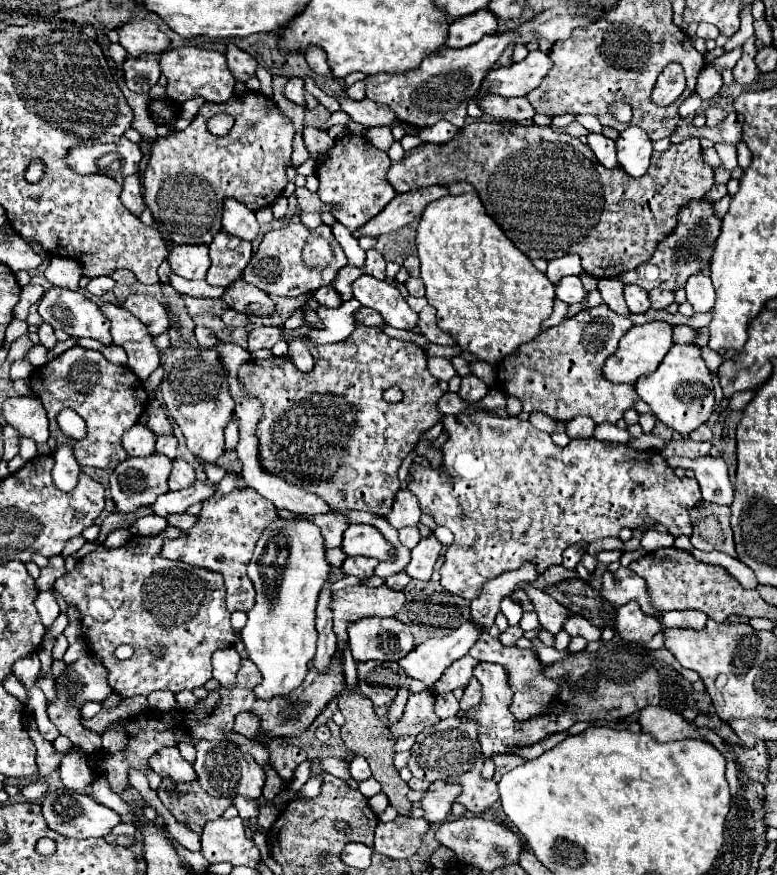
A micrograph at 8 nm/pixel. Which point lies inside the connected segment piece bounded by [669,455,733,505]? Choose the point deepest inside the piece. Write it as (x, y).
(711, 472)

